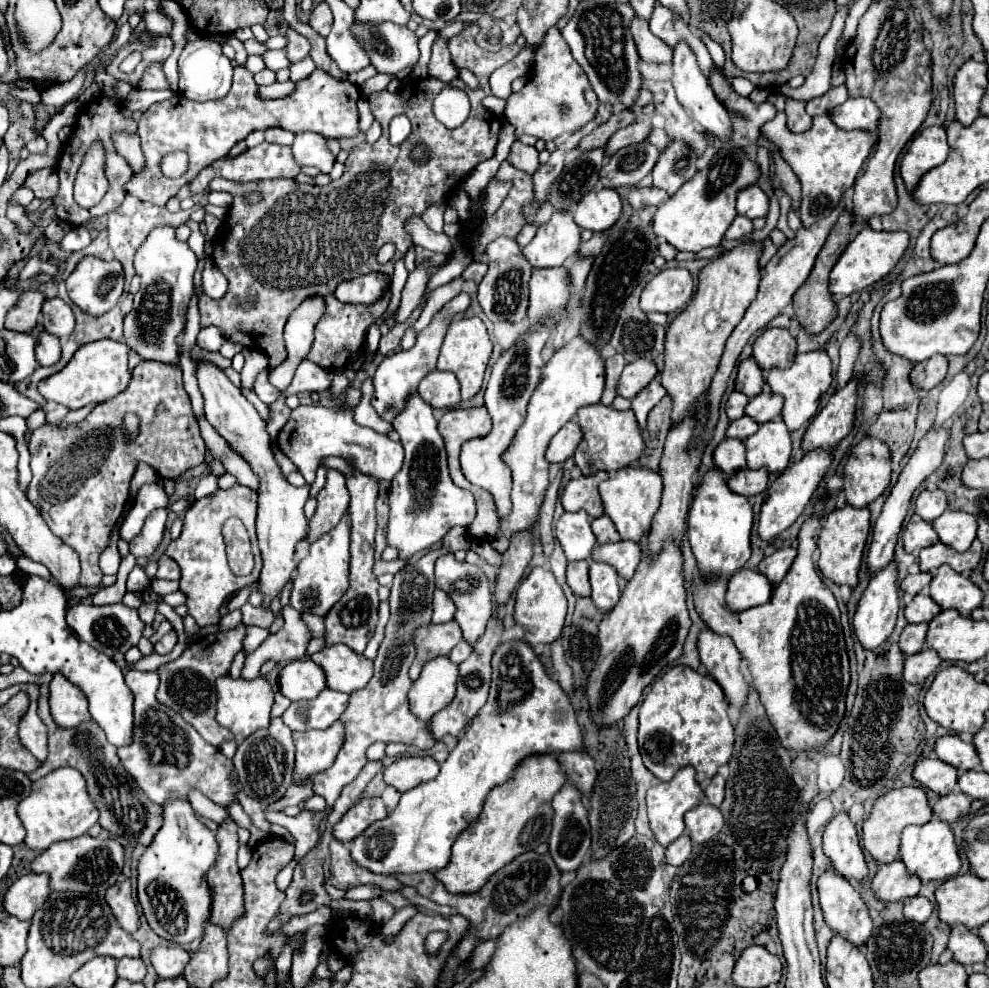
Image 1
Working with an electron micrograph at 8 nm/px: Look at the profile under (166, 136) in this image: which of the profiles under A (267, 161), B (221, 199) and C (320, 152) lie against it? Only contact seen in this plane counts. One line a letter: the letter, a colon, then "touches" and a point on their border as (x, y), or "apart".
A: touches (205, 166)
B: apart
C: touches (312, 131)

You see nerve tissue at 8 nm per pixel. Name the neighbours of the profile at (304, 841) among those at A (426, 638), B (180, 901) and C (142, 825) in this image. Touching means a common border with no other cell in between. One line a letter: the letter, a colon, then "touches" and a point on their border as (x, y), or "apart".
A: touches (416, 650)
B: apart
C: apart

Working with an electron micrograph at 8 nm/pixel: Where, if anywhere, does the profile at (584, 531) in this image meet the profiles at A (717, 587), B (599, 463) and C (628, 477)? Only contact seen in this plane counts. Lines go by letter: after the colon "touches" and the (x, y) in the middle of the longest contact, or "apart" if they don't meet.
A: apart
B: apart
C: apart

